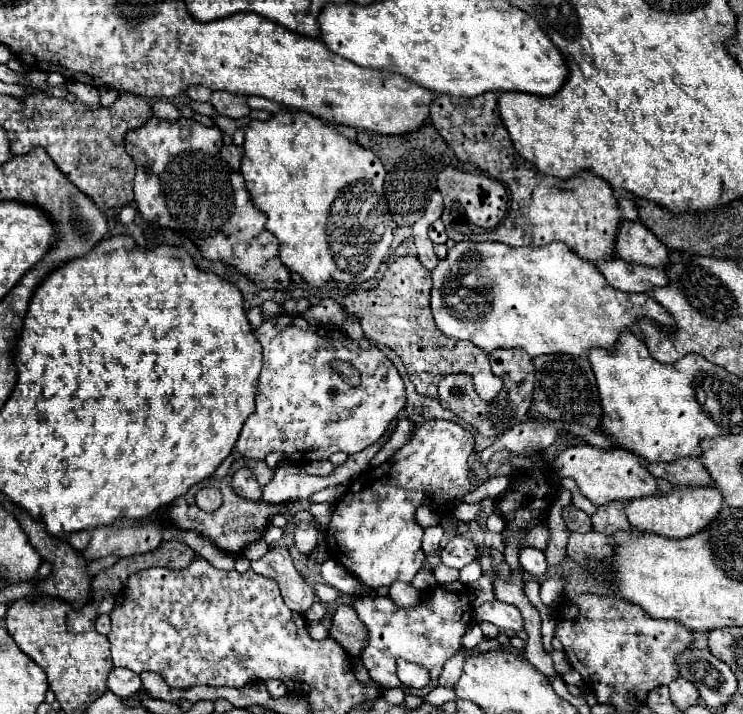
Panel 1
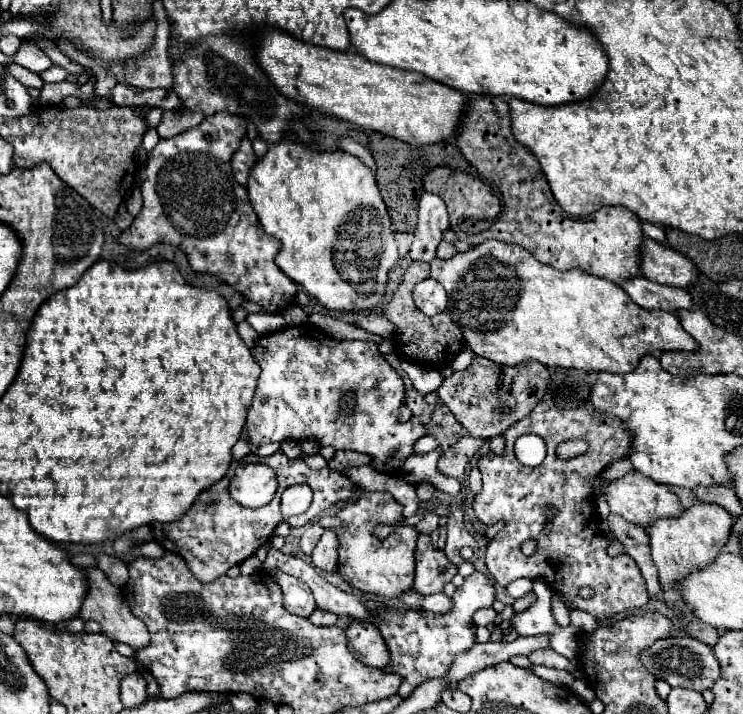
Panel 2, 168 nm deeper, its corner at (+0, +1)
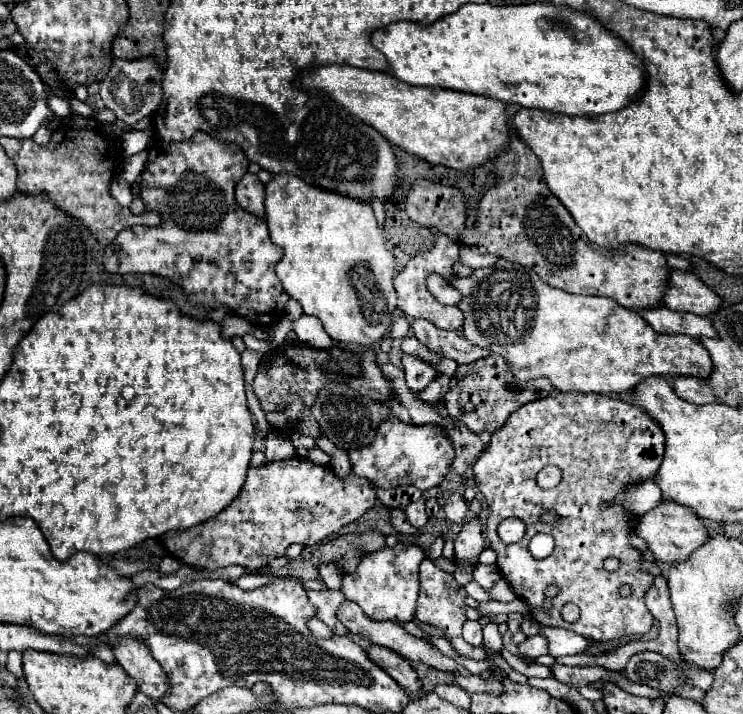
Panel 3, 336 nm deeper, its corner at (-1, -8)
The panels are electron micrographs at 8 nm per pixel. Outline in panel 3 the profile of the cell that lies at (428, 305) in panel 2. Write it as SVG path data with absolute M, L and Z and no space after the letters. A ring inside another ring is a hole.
M432 231L432 235L434 235L434 245L428 251L414 255L406 263L406 267L394 277L394 287L396 287L396 293L398 293L398 309L404 311L412 319L422 317L422 319L432 321L440 329L458 331L462 327L462 311L458 307L446 307L446 305L438 303L432 297L432 293L426 289L424 279L426 279L428 273L438 273L444 279L452 279L452 263L458 259L458 247L460 245L454 239L450 239L448 235L440 233L440 231Z

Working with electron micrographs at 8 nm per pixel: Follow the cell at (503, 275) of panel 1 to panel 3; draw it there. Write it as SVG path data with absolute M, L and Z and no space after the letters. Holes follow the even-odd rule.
M498 259L494 267L476 269L468 277L452 279L462 295L458 303L464 311L462 335L492 355L502 355L516 381L526 383L538 377L548 377L558 391L564 393L624 393L634 389L650 375L692 375L706 379L712 373L712 359L708 351L688 335L656 335L638 311L618 307L614 299L598 295L574 295L540 281L534 271Z

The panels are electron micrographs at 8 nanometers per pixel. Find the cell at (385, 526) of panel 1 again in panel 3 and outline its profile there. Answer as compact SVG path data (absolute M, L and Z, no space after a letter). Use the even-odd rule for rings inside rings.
M398 543L396 547L384 547L380 551L368 553L356 567L352 575L342 577L342 593L346 599L358 603L362 611L372 619L388 621L410 621L414 619L416 599L418 599L418 567L424 559L420 547L406 547Z

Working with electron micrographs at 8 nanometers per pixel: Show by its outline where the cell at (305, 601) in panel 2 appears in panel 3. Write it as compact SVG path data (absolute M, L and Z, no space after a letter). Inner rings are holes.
M310 617L310 619L308 619L308 629L310 629L316 637L330 637L330 635L332 635L332 631L330 631L320 619L316 619L316 617Z

